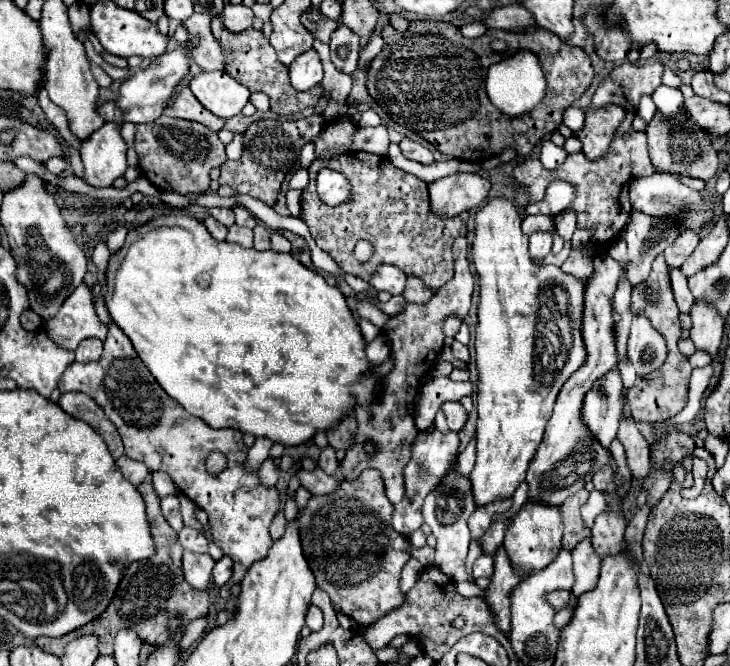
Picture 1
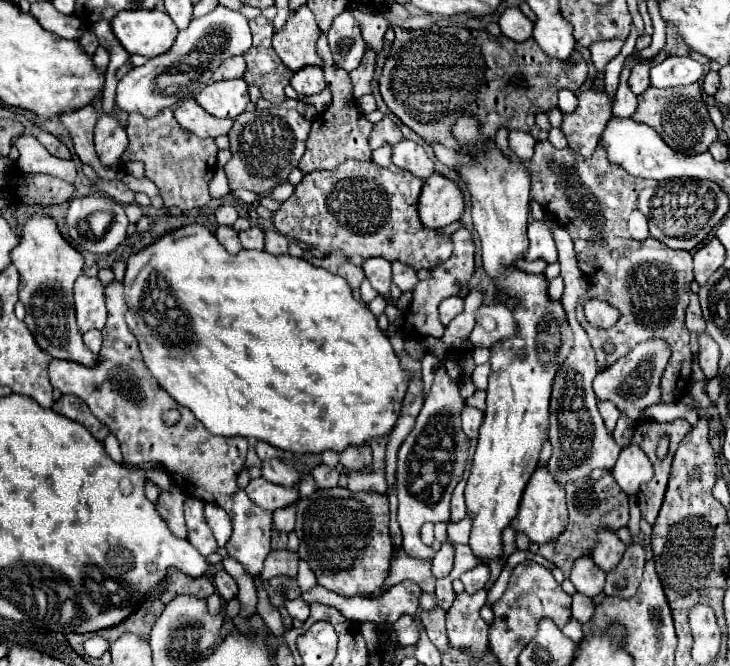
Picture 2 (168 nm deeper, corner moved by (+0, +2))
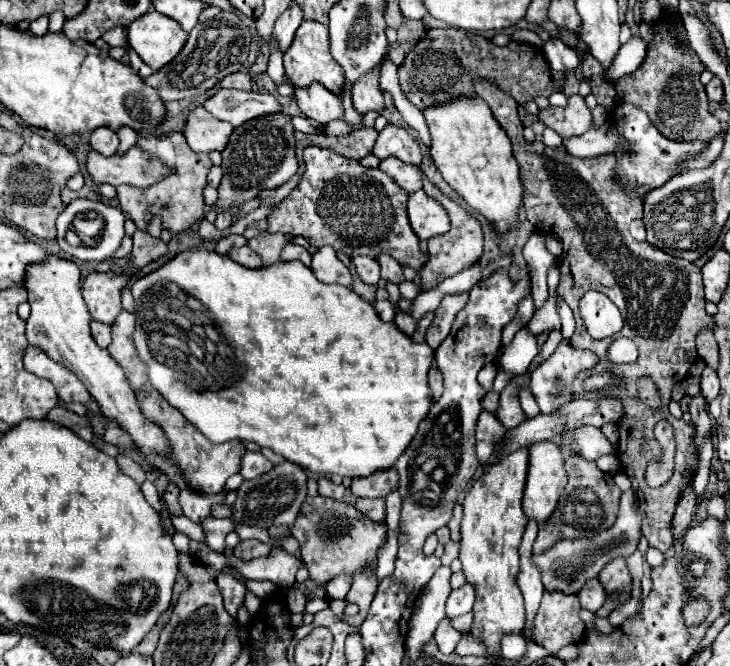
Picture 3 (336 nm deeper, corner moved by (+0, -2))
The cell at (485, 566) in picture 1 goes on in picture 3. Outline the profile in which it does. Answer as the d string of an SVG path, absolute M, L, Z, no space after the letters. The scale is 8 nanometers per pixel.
M464 584L458 590L452 590L448 600L446 600L446 616L456 618L460 614L466 614L472 610L476 598L476 590L472 590L470 584Z

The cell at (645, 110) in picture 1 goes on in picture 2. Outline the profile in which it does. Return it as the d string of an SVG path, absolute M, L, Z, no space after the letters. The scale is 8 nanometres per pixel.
M668 56L662 64L650 70L650 86L668 88L686 86L698 82L704 74L704 66L690 56Z

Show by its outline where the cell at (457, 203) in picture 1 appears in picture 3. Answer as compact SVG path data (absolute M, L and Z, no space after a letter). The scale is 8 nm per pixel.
M418 190L416 194L410 194L408 198L408 218L410 226L416 232L420 240L428 240L432 236L448 232L448 214L444 214L444 208L424 194L424 190Z

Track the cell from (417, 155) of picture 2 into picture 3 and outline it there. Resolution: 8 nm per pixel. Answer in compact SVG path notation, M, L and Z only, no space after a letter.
M386 158L386 160L380 162L378 168L382 172L386 172L408 194L422 188L422 172L416 166L408 166L404 162L400 162L398 158Z

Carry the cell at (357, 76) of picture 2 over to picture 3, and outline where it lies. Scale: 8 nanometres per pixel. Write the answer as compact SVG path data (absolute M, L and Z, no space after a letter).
M366 74L366 78L360 78L360 82L352 86L350 94L352 94L352 104L356 112L362 116L366 112L380 114L384 110L384 96L378 86L378 74Z

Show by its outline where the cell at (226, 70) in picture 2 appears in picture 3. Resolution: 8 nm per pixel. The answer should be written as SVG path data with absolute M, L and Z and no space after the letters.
M236 72L236 74L230 74L228 78L222 80L222 88L236 88L236 90L252 92L252 80L244 72Z

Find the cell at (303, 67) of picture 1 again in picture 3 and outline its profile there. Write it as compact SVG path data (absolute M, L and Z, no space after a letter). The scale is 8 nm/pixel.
M316 82L308 88L296 88L294 96L300 110L322 126L344 116L342 100L332 96L328 90L324 90L324 86L316 86Z

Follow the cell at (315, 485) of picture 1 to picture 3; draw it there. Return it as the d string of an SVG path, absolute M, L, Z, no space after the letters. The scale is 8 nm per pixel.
M244 452L242 464L240 464L240 474L246 480L256 478L268 470L272 470L272 462L268 462L260 452Z

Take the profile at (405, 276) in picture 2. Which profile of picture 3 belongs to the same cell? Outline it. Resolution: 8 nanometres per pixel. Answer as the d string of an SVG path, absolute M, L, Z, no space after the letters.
M380 254L378 258L378 264L380 264L380 270L382 270L382 278L386 282L394 282L394 284L400 284L404 280L402 276L402 266L388 254Z

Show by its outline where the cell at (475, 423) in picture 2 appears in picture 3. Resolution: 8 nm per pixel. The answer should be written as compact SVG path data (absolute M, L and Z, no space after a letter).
M484 410L478 418L478 428L476 428L476 454L482 464L494 452L496 442L502 442L504 434L506 434L506 428L500 424L496 414L490 414Z

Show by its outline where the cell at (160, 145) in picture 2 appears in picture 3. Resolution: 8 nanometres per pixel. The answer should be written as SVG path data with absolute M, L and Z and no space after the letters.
M172 132L172 134L166 134L162 138L140 138L138 146L144 148L146 152L150 152L152 156L160 158L164 164L174 166L176 174L168 176L166 180L160 180L152 188L144 188L144 190L132 188L132 186L118 188L120 208L128 214L128 218L142 232L148 232L148 224L154 216L162 218L164 230L170 230L170 232L188 230L194 222L204 218L206 204L204 204L204 198L202 198L202 188L206 186L206 174L212 168L208 154L196 154L194 150L190 150L184 134L180 134L180 132Z

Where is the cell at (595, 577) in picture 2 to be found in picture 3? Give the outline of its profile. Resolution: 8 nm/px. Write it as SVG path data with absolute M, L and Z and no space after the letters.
M594 578L594 582L586 582L586 586L584 586L584 590L580 590L578 598L580 598L582 608L586 608L586 610L590 610L590 612L596 612L596 610L604 604L606 592L604 592L604 588L600 586L600 582Z

